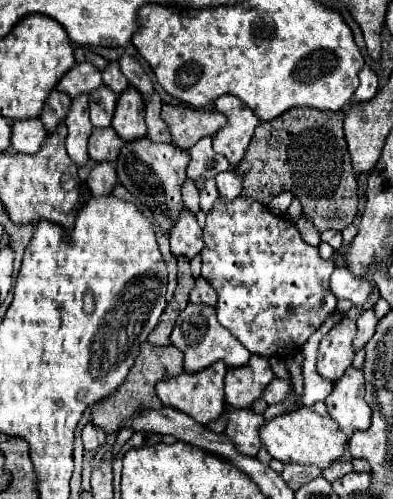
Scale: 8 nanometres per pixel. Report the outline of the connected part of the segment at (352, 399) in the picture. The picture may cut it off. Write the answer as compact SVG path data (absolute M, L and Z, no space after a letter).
M348 368L342 378L334 384L332 394L326 398L330 416L338 422L340 430L350 438L356 430L366 430L370 426L370 408L362 398L364 376L362 370Z

